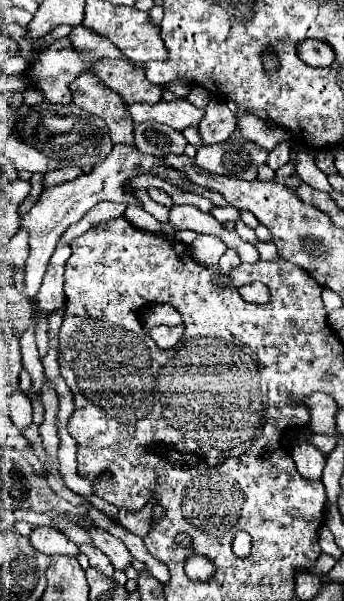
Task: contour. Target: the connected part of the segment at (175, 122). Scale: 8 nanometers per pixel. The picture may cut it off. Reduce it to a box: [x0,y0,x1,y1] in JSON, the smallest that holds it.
[126,98,204,132]

